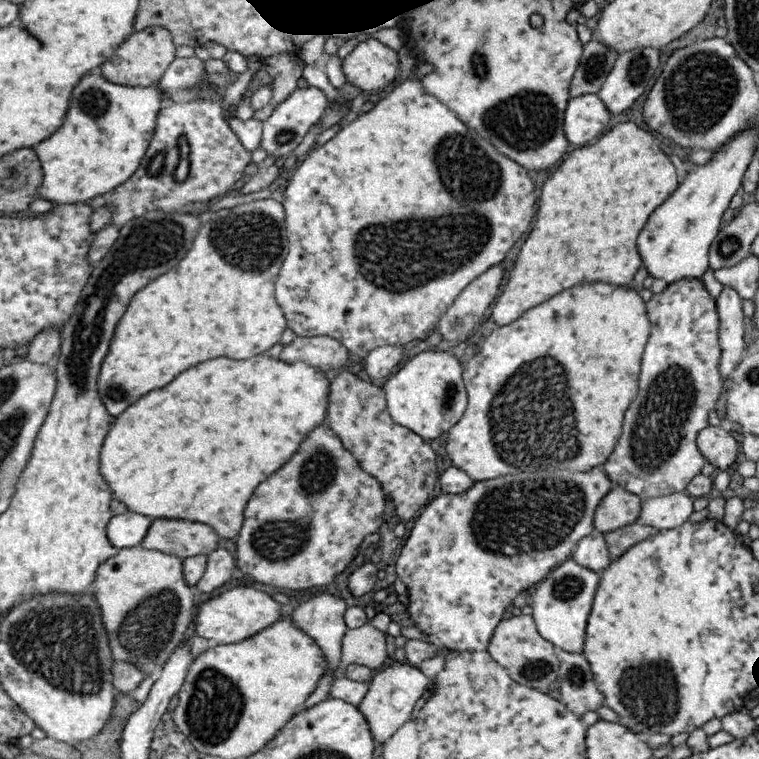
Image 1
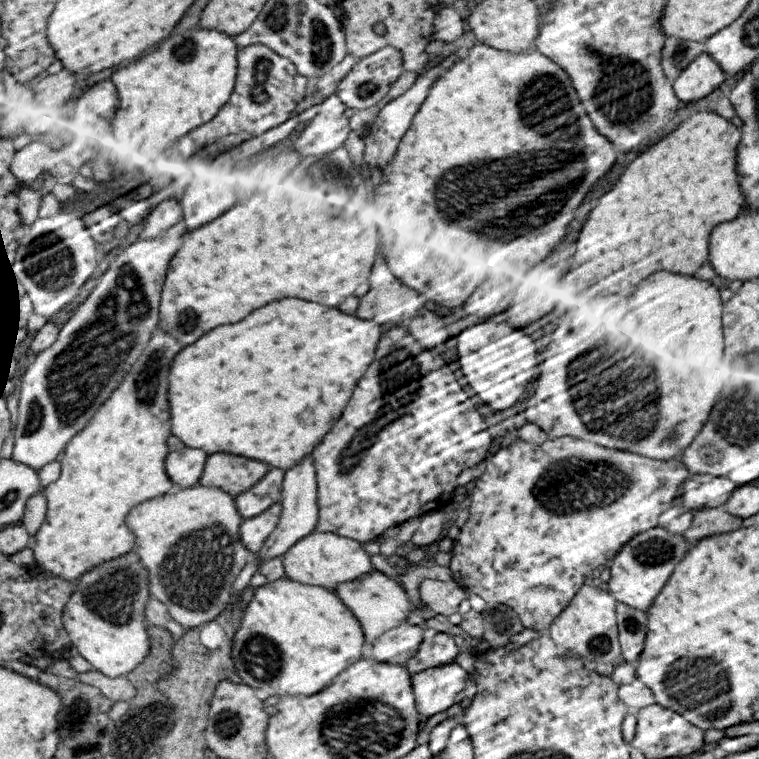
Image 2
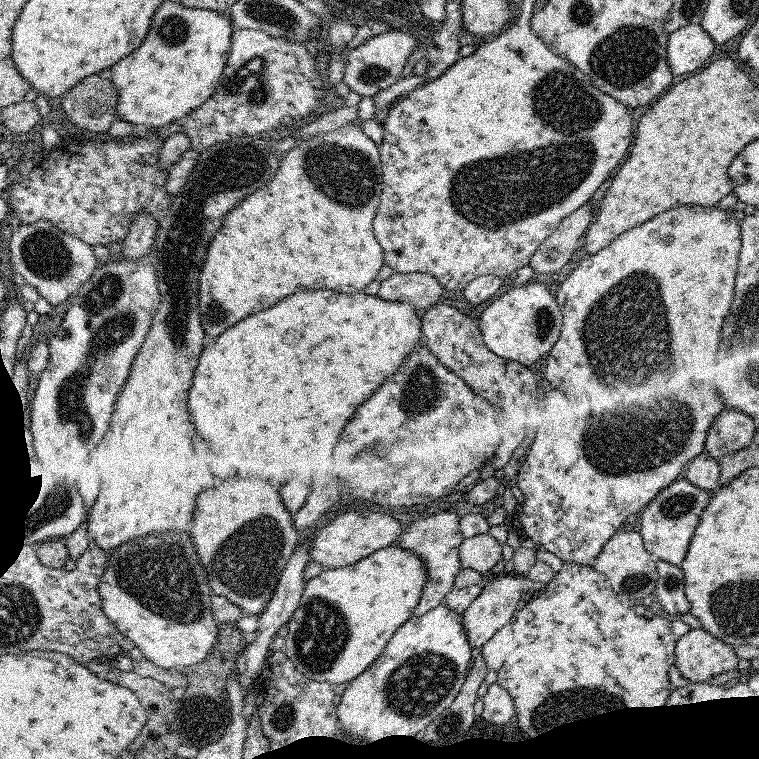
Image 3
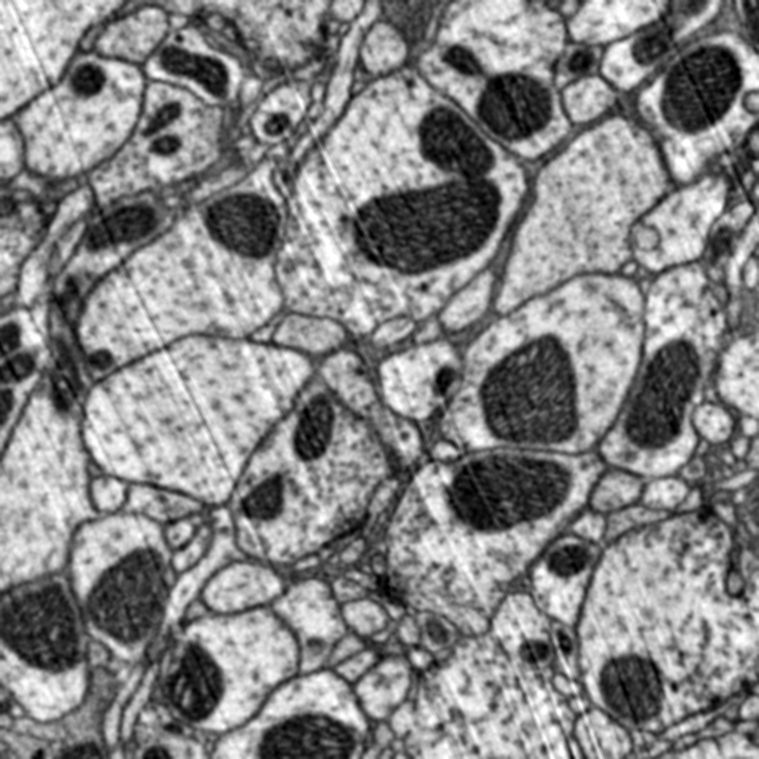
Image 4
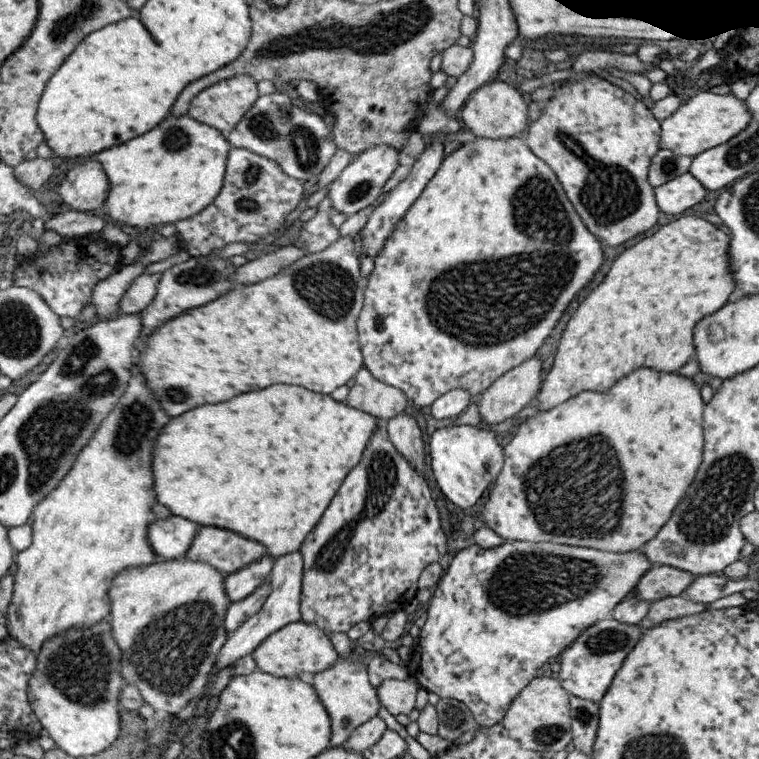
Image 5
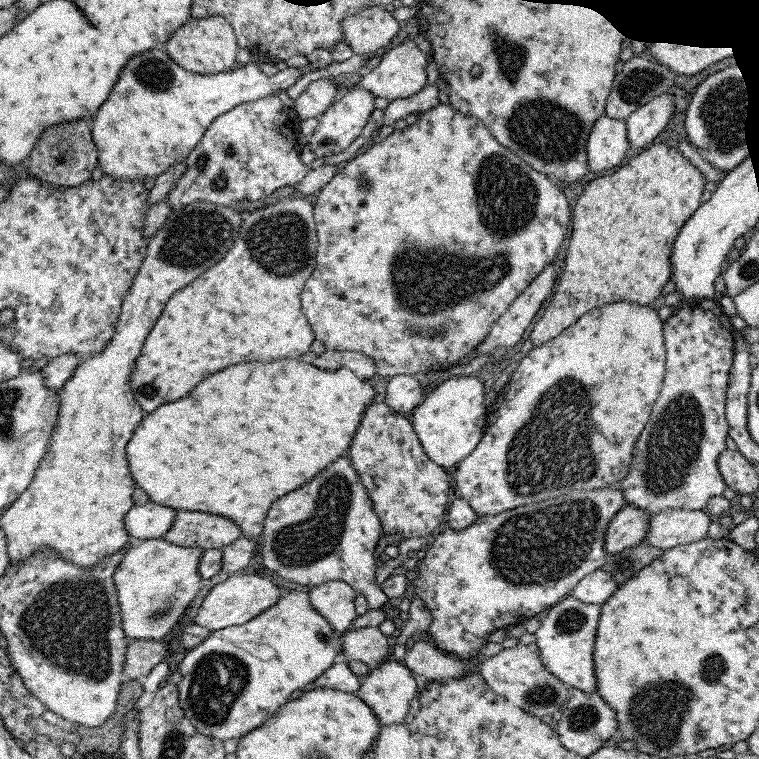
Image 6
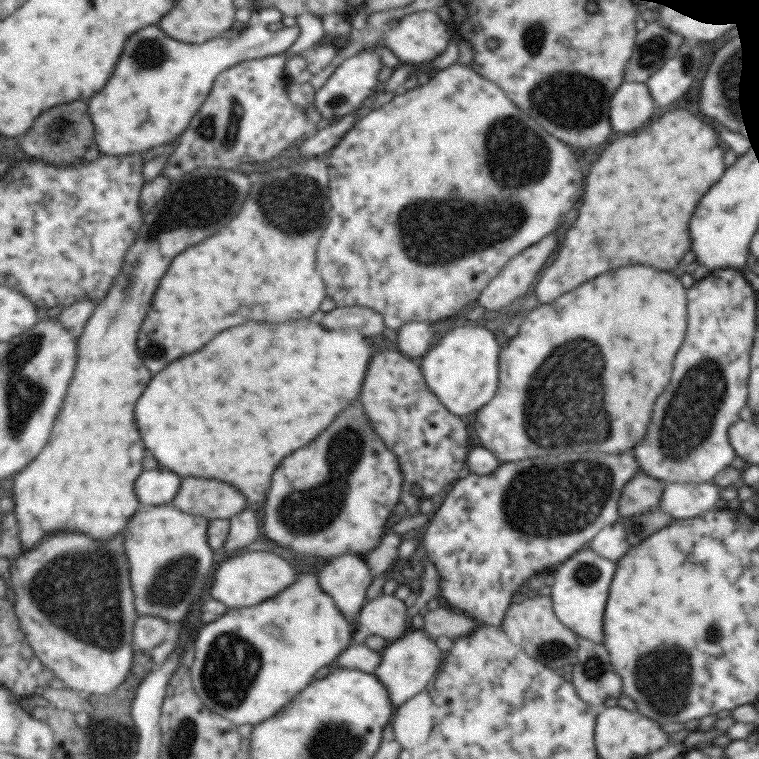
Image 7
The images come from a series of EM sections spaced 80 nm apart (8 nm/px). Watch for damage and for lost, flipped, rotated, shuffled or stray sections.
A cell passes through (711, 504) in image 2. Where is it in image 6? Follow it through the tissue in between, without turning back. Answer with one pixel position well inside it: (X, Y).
(628, 528)

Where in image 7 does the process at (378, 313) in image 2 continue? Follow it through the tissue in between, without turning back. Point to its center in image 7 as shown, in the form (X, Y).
(340, 319)

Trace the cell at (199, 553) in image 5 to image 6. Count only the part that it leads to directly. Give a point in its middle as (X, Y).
(213, 532)

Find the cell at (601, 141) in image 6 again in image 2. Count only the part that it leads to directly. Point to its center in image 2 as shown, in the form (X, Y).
(703, 76)

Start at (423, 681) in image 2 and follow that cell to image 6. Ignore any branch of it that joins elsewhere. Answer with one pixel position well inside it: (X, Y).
(386, 692)

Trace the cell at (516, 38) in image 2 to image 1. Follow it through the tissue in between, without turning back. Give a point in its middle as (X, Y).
(370, 66)

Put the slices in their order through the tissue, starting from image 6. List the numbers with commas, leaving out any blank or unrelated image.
6, 7, 1, 3, 4, 5, 2

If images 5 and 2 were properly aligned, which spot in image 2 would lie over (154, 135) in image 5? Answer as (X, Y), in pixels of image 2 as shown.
(165, 46)

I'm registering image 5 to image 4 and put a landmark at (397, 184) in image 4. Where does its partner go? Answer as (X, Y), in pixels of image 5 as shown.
(478, 252)

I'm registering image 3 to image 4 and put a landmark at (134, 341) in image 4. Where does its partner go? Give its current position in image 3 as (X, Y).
(248, 294)

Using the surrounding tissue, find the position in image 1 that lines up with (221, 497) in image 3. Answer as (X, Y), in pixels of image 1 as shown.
(120, 566)

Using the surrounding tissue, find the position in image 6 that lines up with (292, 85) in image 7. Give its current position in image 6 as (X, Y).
(285, 129)

